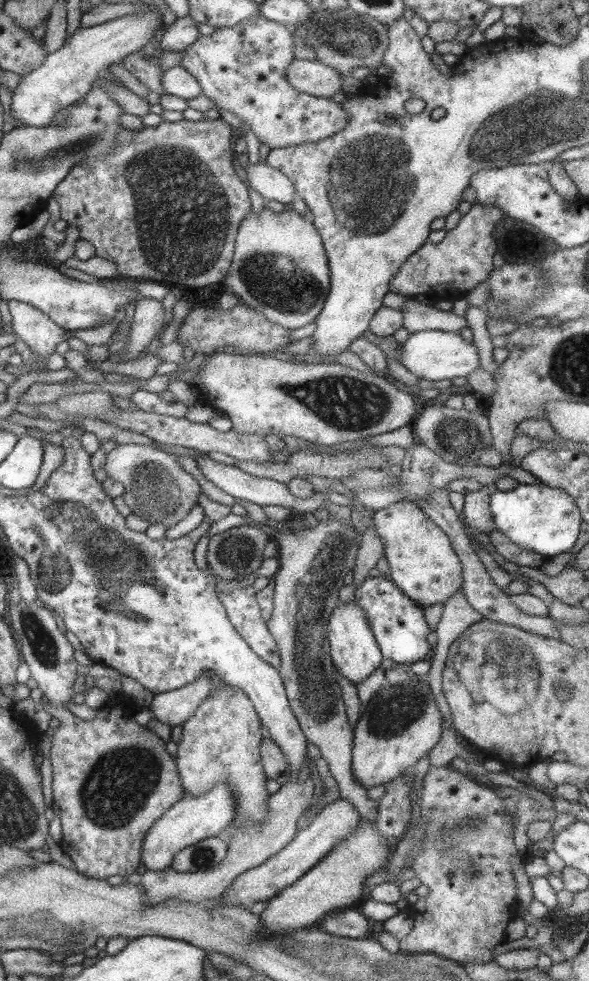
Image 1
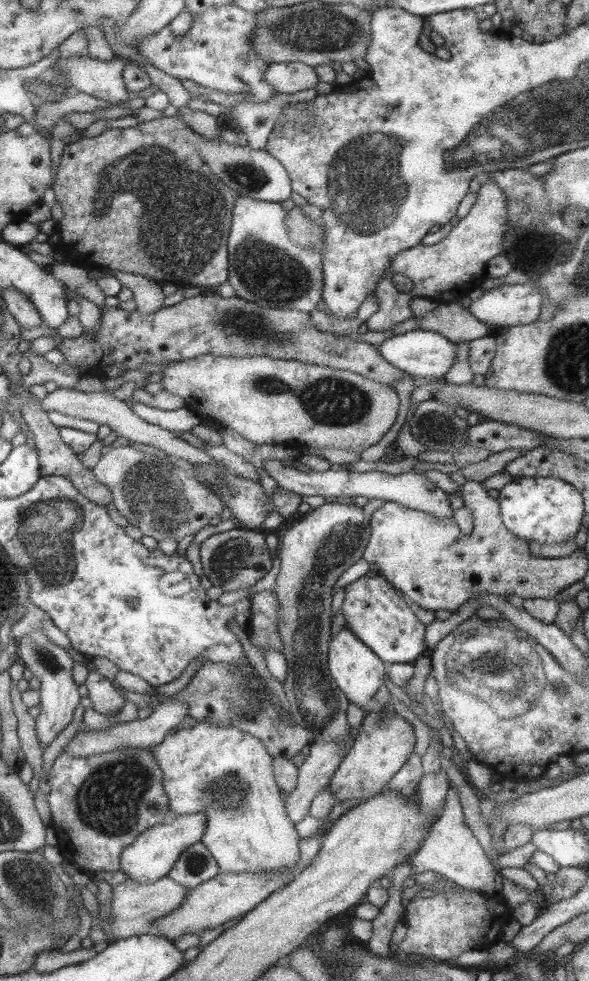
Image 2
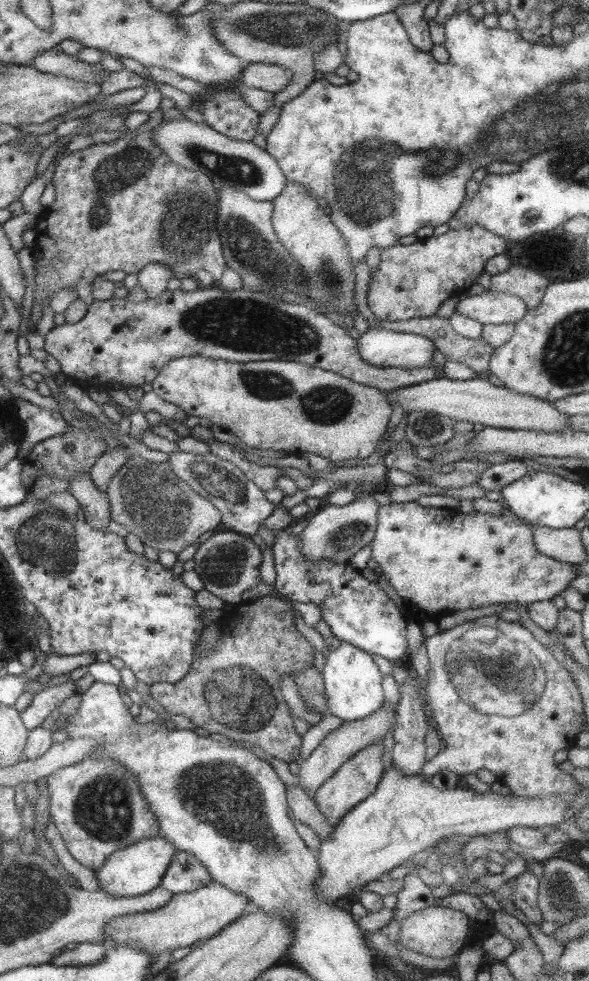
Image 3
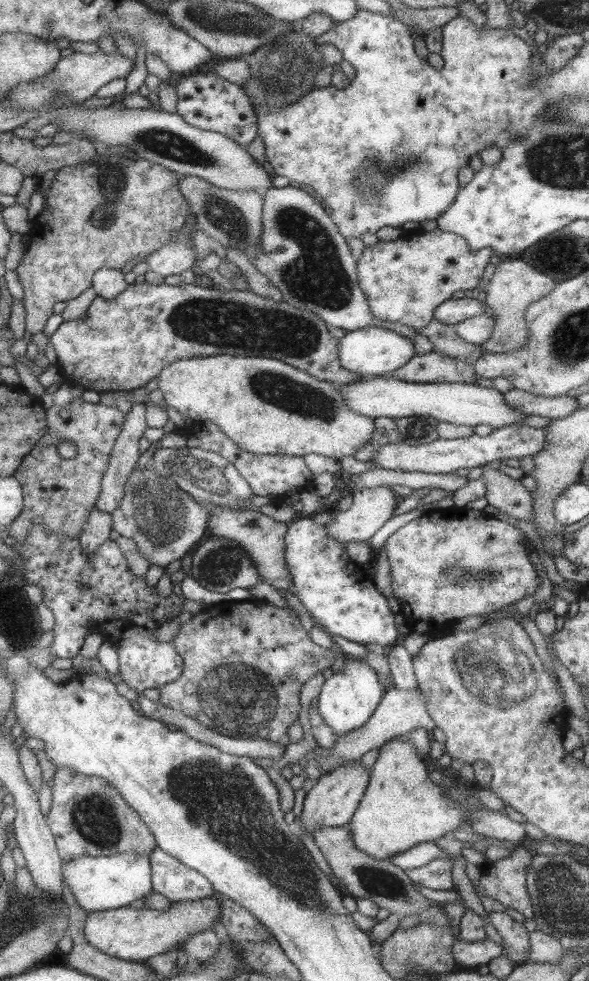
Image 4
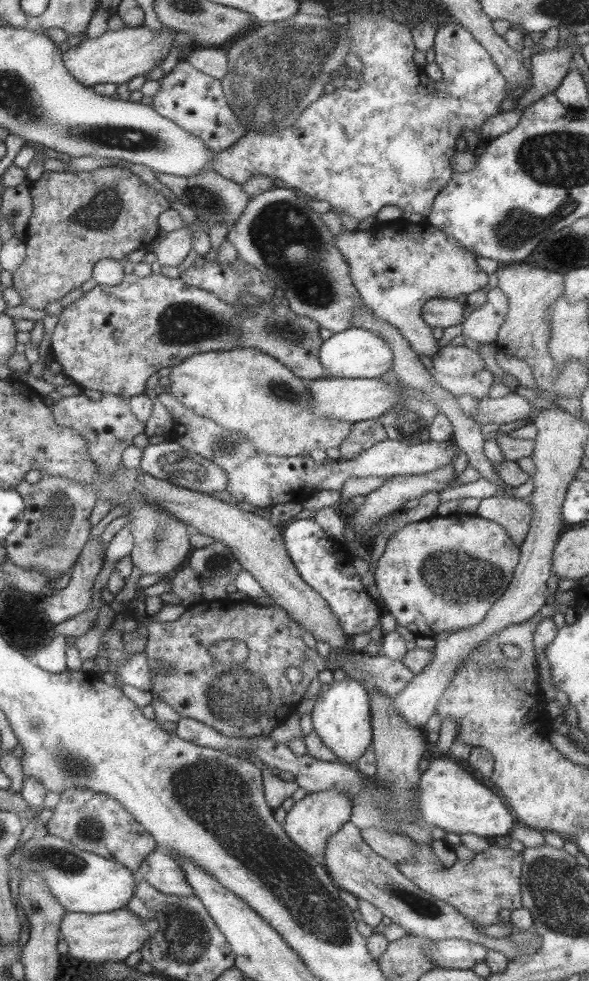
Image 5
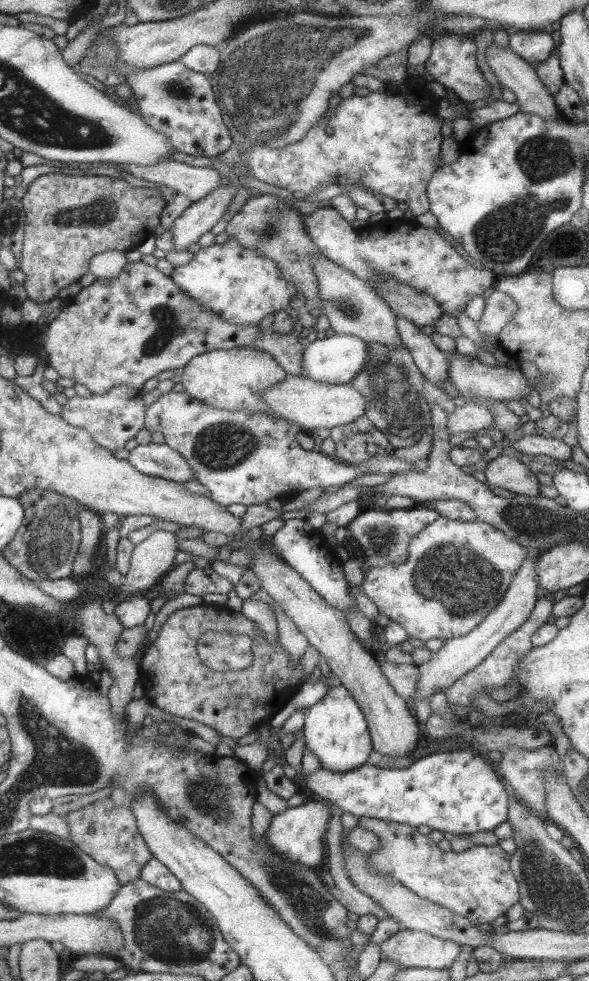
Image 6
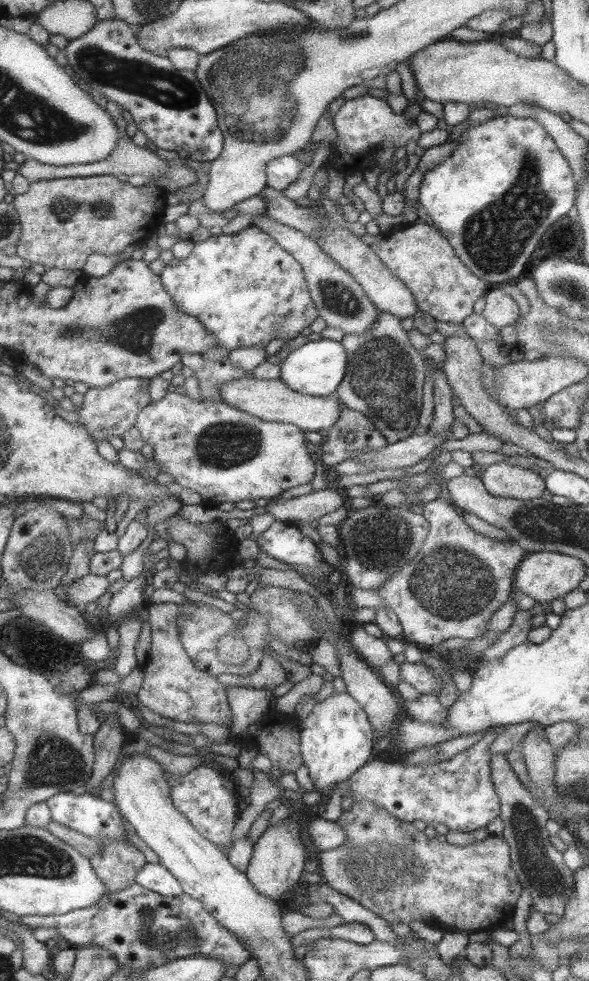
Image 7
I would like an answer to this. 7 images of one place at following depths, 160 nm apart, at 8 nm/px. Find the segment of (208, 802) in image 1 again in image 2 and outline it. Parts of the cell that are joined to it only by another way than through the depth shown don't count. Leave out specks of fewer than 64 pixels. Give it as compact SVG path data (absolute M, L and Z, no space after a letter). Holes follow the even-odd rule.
M203 813L171 816L144 830L131 844L121 850L119 868L128 879L136 884L149 884L166 876L169 869L177 862L177 857L188 846L196 843L205 830L205 817Z

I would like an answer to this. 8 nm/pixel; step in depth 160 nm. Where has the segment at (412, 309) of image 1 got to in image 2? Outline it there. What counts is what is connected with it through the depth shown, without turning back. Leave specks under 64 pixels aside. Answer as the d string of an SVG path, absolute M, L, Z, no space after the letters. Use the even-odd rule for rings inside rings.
M443 303L427 311L425 315L415 316L419 330L441 334L441 337L454 343L473 340L489 335L486 324L479 322L466 308L459 303Z

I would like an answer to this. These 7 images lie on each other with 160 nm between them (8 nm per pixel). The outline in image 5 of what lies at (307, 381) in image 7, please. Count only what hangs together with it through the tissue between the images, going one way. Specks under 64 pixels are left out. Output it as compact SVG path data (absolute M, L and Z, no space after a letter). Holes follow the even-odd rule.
M354 327L332 333L327 340L323 340L318 348L318 359L326 376L333 378L379 378L392 368L389 345L375 333Z

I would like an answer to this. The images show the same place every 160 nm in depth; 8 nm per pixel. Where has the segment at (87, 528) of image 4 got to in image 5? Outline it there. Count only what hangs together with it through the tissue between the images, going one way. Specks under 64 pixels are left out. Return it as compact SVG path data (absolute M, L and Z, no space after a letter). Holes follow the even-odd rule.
M98 537L87 540L73 564L67 586L41 598L41 608L45 610L47 620L56 625L87 611L93 594L91 587L102 568L104 554Z

